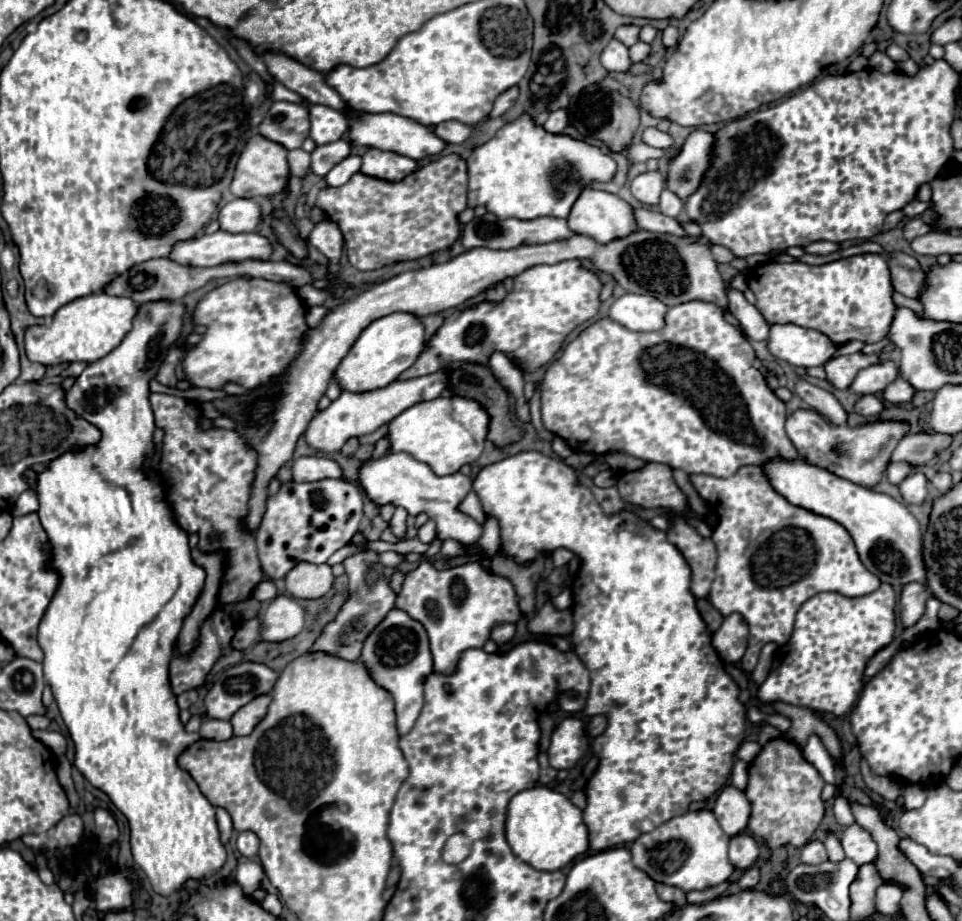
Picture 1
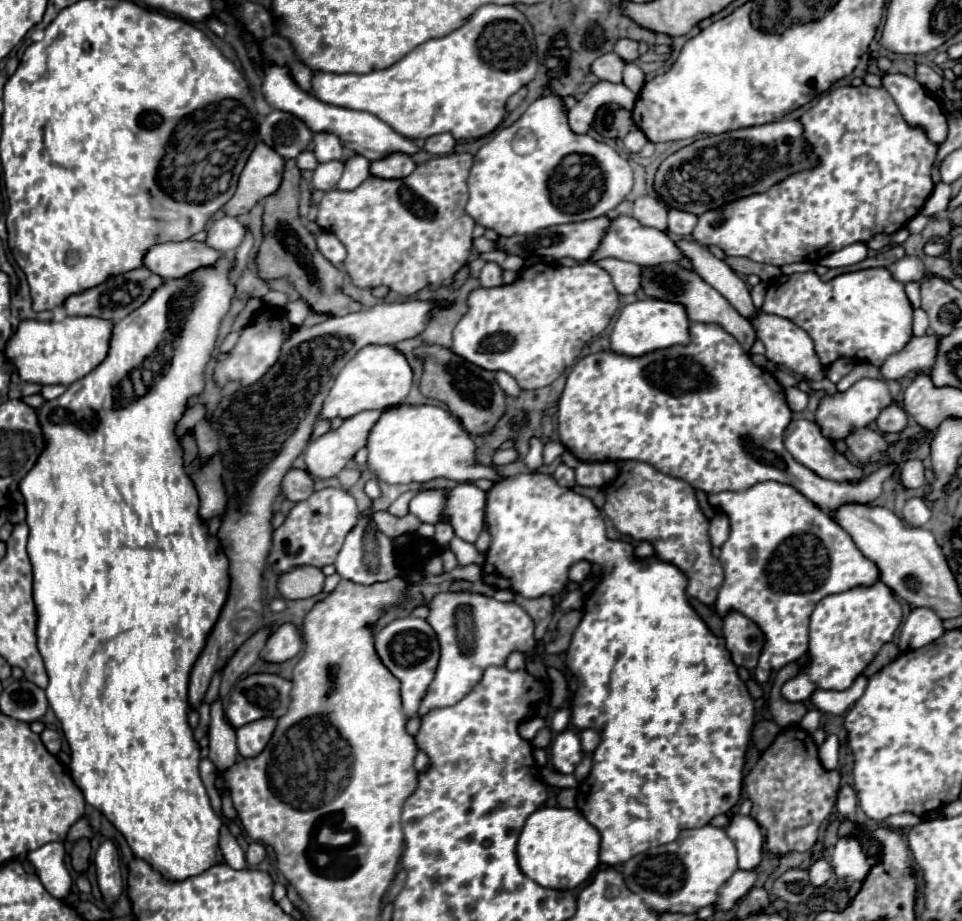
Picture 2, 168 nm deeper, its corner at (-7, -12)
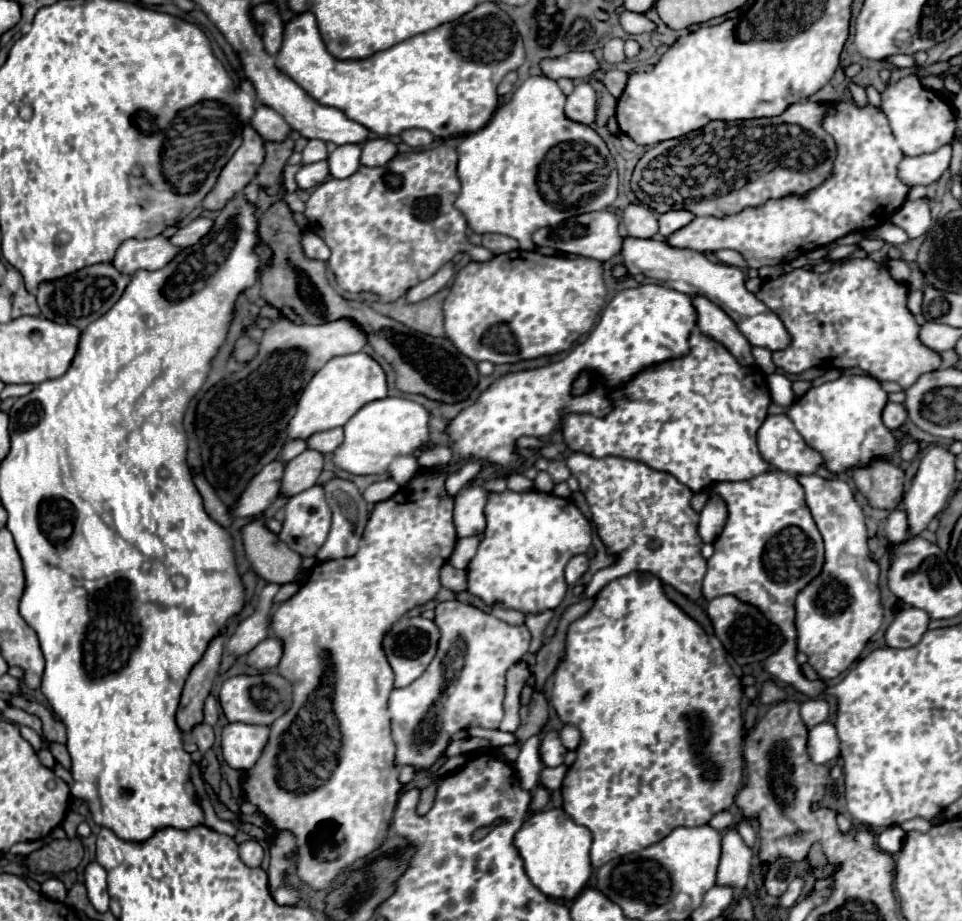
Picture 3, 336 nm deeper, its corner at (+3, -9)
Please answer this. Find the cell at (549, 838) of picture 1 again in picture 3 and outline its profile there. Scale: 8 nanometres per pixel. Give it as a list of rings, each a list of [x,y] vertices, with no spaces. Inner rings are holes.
[[[562,808],[532,814],[516,832],[514,846],[524,860],[524,870],[532,884],[550,898],[576,898],[592,876],[592,834],[588,832],[588,828],[576,824]]]

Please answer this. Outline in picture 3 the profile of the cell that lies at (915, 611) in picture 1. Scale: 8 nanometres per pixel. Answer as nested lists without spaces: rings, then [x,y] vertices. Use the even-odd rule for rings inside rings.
[[[902,608],[886,630],[886,644],[890,648],[910,648],[920,642],[928,630],[928,614],[920,608]]]

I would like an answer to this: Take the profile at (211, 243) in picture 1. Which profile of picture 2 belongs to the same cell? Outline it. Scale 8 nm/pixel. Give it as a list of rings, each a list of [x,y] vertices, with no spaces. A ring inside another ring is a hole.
[[[186,239],[180,243],[170,241],[150,247],[150,251],[146,251],[146,259],[142,259],[142,265],[164,279],[174,279],[184,277],[198,267],[214,265],[218,257],[220,253],[212,247]]]

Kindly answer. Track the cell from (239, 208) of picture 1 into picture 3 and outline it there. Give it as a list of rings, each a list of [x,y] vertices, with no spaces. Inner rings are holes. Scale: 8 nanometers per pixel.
[[[196,218],[196,220],[192,220],[190,224],[182,226],[182,228],[170,238],[170,242],[176,244],[176,246],[180,246],[180,248],[194,246],[194,244],[198,244],[198,242],[212,230],[212,226],[214,226],[214,220],[210,220],[210,218]]]

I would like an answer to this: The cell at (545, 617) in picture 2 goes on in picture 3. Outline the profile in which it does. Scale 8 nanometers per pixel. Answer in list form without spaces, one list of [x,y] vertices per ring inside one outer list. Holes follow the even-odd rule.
[[[544,610],[544,612],[538,612],[538,614],[526,614],[526,626],[532,634],[532,652],[536,652],[542,644],[542,638],[544,638],[544,628],[548,624],[548,620],[552,618],[552,610]]]

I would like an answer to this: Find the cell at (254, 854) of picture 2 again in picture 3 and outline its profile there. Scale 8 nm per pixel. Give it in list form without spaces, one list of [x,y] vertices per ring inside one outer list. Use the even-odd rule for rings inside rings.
[[[248,840],[248,842],[240,844],[240,858],[246,866],[260,866],[260,862],[264,858],[264,850],[258,842]]]

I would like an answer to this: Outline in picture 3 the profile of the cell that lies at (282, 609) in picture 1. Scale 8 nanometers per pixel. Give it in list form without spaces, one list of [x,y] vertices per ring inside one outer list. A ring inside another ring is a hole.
[[[278,638],[262,640],[254,650],[248,652],[248,666],[252,668],[272,668],[282,658],[282,642]]]

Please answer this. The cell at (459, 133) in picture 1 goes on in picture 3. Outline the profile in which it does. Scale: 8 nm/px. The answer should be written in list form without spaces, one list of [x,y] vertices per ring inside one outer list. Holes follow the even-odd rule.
[[[406,130],[400,134],[400,138],[412,148],[428,148],[434,142],[434,136],[428,130]]]

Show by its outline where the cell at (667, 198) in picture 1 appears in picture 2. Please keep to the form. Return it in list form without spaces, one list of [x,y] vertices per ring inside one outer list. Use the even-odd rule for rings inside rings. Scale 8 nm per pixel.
[[[670,209],[668,211],[668,233],[670,235],[680,235],[686,237],[694,231],[698,217],[690,215],[686,211],[678,211],[678,209]]]

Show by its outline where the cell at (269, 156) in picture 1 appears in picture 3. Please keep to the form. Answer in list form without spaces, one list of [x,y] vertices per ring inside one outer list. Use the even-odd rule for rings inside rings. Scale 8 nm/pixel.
[[[246,128],[242,146],[234,152],[232,160],[222,168],[220,180],[216,188],[202,200],[206,210],[222,210],[228,200],[232,200],[238,192],[242,192],[258,174],[258,168],[264,162],[264,140],[256,134],[256,130]]]

